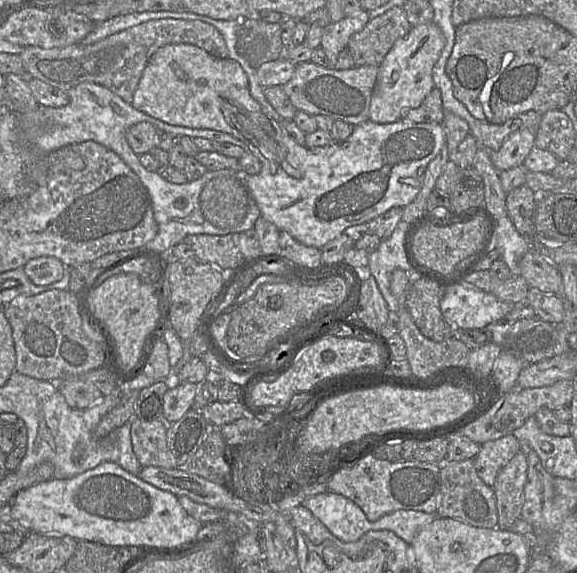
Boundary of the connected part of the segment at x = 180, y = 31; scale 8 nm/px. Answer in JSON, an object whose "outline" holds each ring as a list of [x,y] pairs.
{"outline":[[[174,18],[147,21],[91,44],[74,44],[63,48],[44,49],[27,46],[19,54],[27,78],[36,78],[63,92],[91,82],[106,87],[125,102],[131,104],[134,92],[151,56],[167,44],[192,44],[217,58],[228,58],[226,42],[211,24],[200,20]]]}

